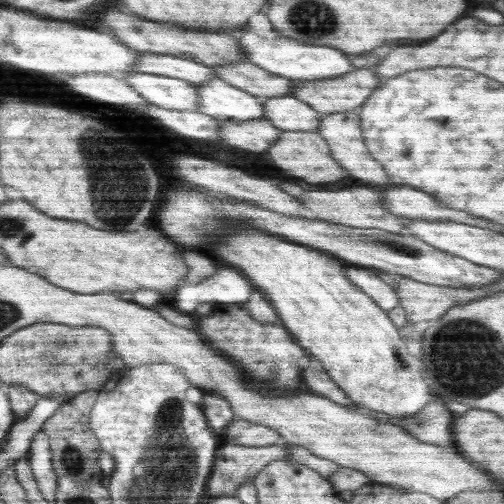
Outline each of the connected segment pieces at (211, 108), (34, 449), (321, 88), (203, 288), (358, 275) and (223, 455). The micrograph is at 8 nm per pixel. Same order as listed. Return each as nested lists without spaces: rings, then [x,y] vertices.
[[[210,79],[196,85],[198,112],[224,121],[266,119],[262,97],[252,96],[244,89],[226,84],[222,79]]]
[[[42,430],[31,440],[27,459],[30,463],[31,476],[46,500],[54,501],[59,477],[52,466],[48,435]]]
[[[354,69],[333,79],[297,81],[291,90],[291,96],[309,104],[314,110],[324,115],[350,112],[360,108],[371,92],[382,84],[383,80],[384,78],[378,76],[372,69]]]
[[[216,263],[216,274],[198,284],[182,284],[172,300],[182,313],[195,314],[200,304],[225,307],[246,304],[253,292],[253,284],[236,268]]]
[[[350,266],[350,268],[346,268],[344,275],[348,281],[368,295],[382,310],[388,312],[400,305],[395,290],[378,277],[378,272]]]
[[[222,442],[215,454],[211,475],[207,480],[209,497],[235,496],[237,488],[246,481],[254,480],[259,470],[274,461],[286,459],[287,445],[251,446]]]

